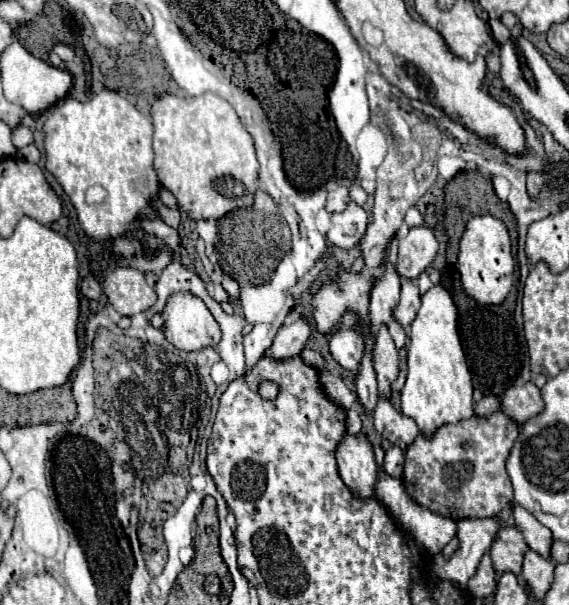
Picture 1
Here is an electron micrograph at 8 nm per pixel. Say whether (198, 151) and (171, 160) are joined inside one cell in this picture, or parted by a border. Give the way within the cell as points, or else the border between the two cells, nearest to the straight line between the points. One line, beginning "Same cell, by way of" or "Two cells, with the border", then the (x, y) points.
Same cell, by way of (183, 157)

